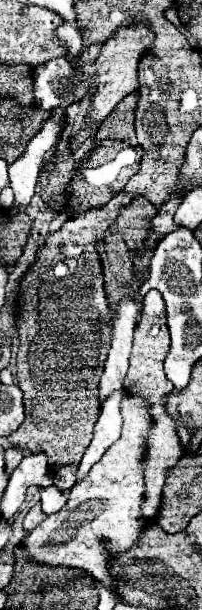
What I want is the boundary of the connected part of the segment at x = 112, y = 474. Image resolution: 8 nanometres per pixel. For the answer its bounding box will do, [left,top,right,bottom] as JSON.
[20,395,150,589]

